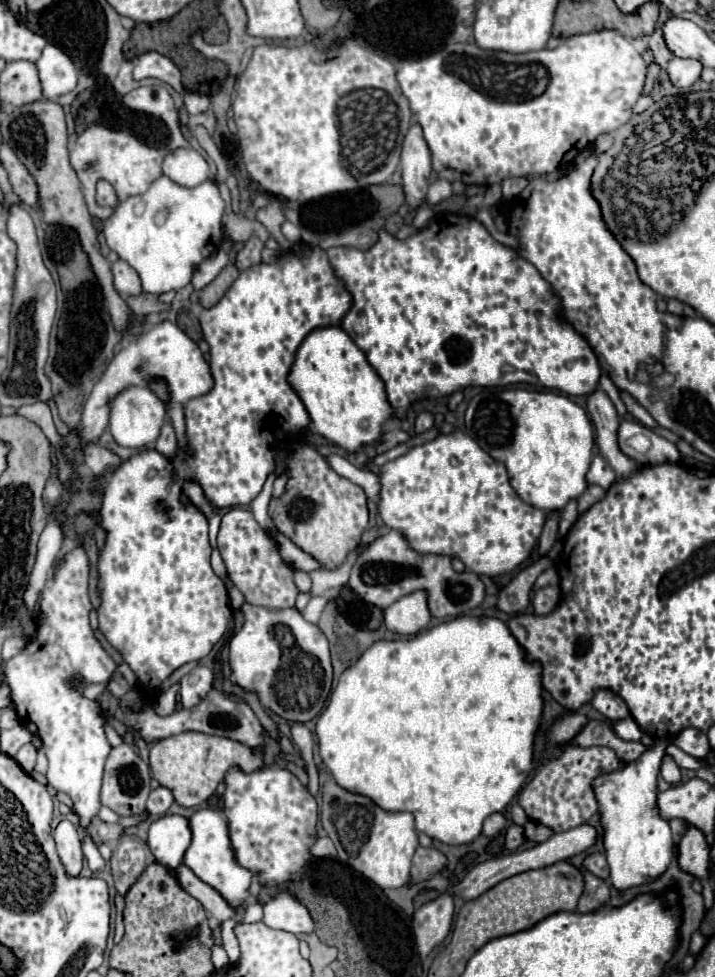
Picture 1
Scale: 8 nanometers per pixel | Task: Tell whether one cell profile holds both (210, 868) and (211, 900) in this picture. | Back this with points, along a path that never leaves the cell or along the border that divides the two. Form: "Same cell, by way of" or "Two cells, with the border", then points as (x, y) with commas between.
Two cells, with the border (183, 862), (187, 864), (187, 867), (201, 881), (213, 887), (215, 891), (218, 891), (231, 907), (241, 908), (246, 904)

